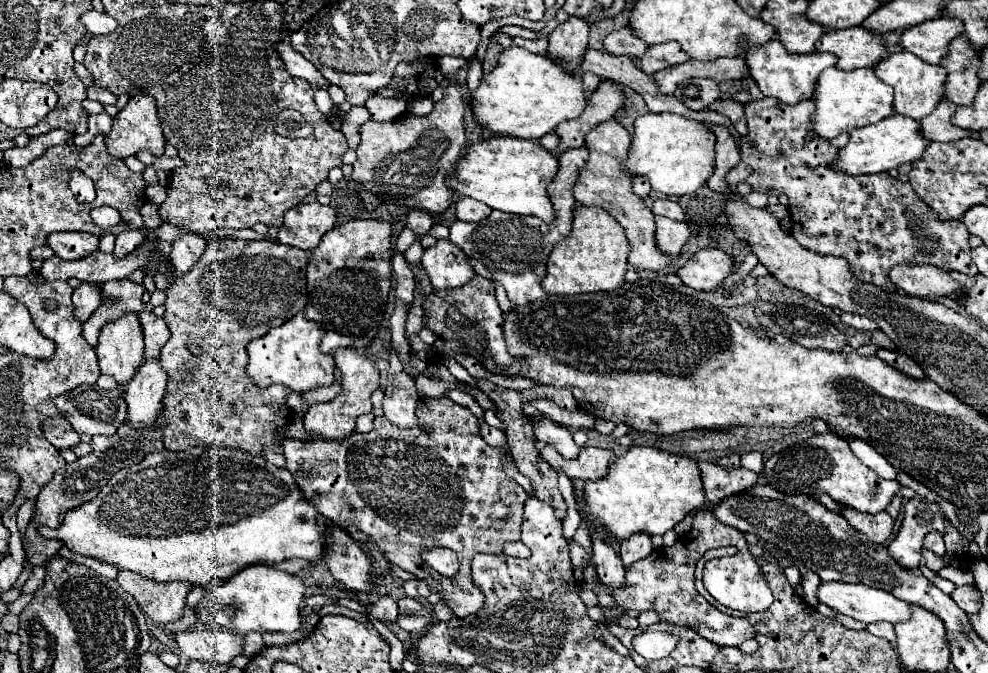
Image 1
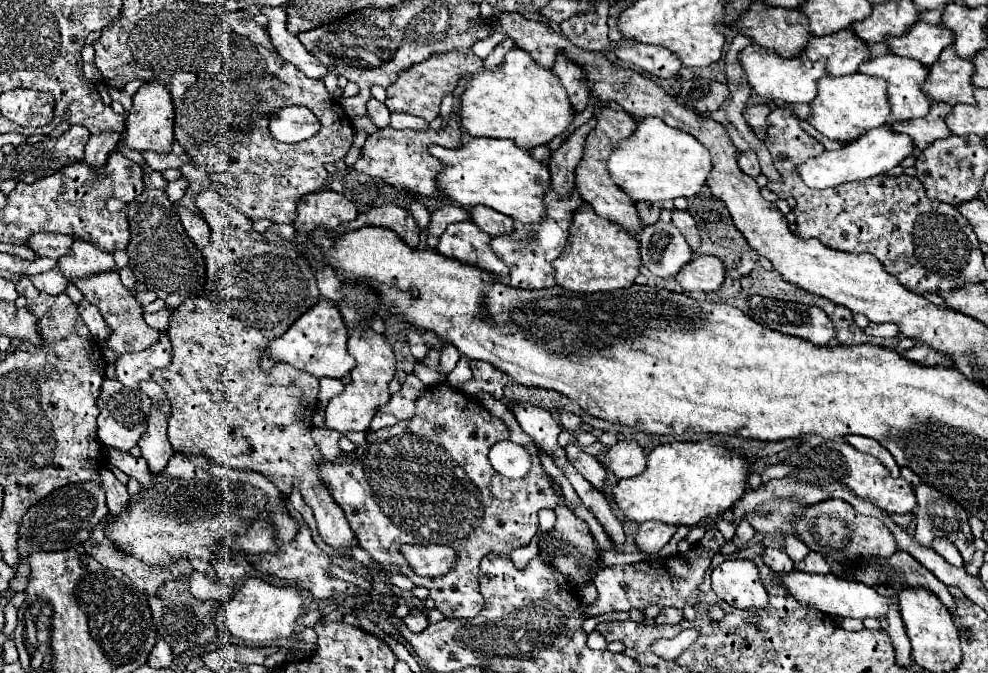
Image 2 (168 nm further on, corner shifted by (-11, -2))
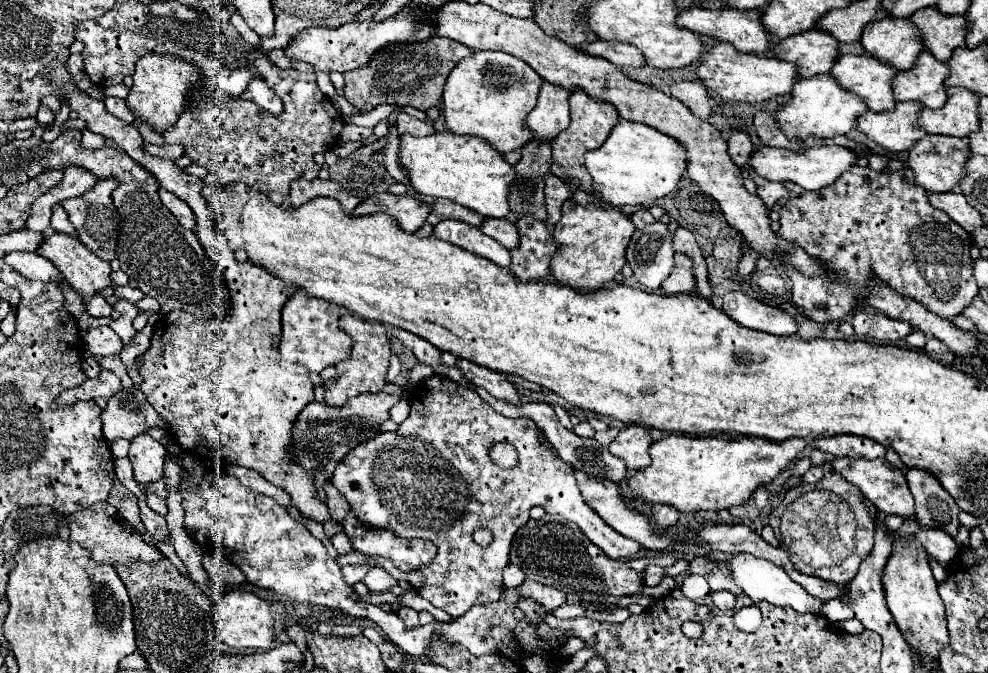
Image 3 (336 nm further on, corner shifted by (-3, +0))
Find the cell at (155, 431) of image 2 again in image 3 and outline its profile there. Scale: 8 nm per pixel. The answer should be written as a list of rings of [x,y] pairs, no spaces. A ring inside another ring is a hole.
[[[148,434],[136,436],[130,442],[128,458],[134,466],[134,478],[140,484],[150,484],[150,482],[156,482],[162,478],[166,448],[160,442],[156,442],[152,436],[148,436]]]

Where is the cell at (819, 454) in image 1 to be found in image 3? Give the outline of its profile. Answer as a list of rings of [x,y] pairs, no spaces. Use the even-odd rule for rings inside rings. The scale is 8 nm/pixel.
[[[848,456],[836,458],[836,472],[840,476],[844,476],[850,484],[854,484],[878,508],[878,512],[898,514],[904,518],[914,514],[914,500],[908,490],[904,474],[898,468],[894,468],[892,464],[888,464],[884,458],[874,458],[874,460],[868,460],[868,458],[854,458],[852,460]]]

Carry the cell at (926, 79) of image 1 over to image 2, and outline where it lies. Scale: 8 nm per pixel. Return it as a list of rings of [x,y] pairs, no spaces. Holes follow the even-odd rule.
[[[886,54],[886,56],[876,56],[870,58],[868,62],[864,62],[858,72],[874,76],[874,78],[882,78],[888,82],[886,88],[886,98],[890,102],[890,110],[892,110],[892,118],[896,120],[908,120],[908,118],[920,118],[922,114],[926,114],[926,110],[930,108],[930,100],[926,98],[926,94],[922,94],[920,86],[926,78],[926,66],[922,66],[918,60],[914,58],[904,58],[904,56],[896,56],[896,54]]]

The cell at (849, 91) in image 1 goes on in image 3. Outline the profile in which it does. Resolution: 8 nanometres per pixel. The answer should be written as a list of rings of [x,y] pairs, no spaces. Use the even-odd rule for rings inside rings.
[[[818,74],[812,78],[800,78],[794,84],[792,98],[776,112],[776,120],[790,138],[808,138],[810,134],[818,138],[834,138],[844,136],[846,132],[856,128],[858,118],[866,112],[866,102],[860,96],[854,96],[854,92],[846,92],[846,88],[842,88],[838,80],[834,80],[834,76]]]

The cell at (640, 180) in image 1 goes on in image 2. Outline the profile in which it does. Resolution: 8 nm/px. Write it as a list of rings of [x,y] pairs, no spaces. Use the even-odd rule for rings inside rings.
[[[638,202],[636,210],[638,210],[638,216],[642,220],[642,226],[650,226],[650,224],[660,220],[662,202]]]

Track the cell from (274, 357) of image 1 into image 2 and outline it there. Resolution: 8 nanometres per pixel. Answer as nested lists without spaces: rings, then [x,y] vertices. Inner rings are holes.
[[[320,298],[314,308],[304,312],[292,326],[286,330],[284,336],[270,342],[270,346],[262,354],[262,368],[270,370],[276,362],[286,362],[298,370],[306,370],[314,378],[342,378],[348,374],[356,360],[346,350],[348,340],[348,326],[342,320],[340,310],[334,306],[334,302]]]

